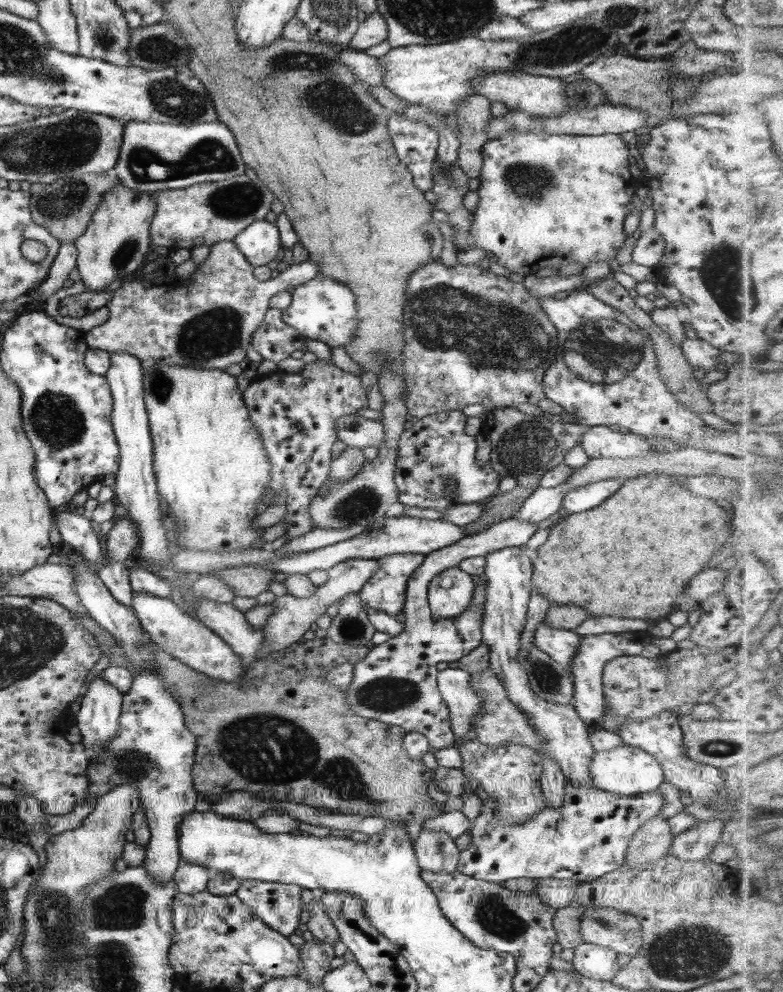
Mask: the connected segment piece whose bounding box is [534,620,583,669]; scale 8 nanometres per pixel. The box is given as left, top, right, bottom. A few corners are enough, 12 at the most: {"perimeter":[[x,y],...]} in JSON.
{"perimeter":[[545,620],[536,646],[568,669],[583,637],[557,630]]}

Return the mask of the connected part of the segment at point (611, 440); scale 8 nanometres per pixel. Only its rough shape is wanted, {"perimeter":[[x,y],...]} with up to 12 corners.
{"perimeter":[[608,426],[582,433],[592,458],[636,458],[654,450],[652,440]]}

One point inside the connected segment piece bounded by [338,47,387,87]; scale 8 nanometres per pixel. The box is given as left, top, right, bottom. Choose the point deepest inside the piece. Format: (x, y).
(366, 68)

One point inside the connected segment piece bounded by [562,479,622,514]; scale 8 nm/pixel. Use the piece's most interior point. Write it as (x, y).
(584, 498)

